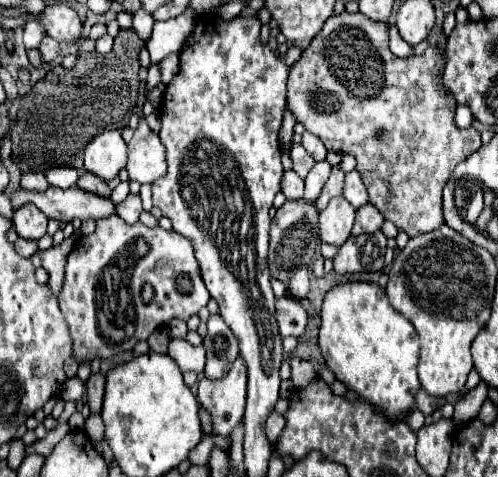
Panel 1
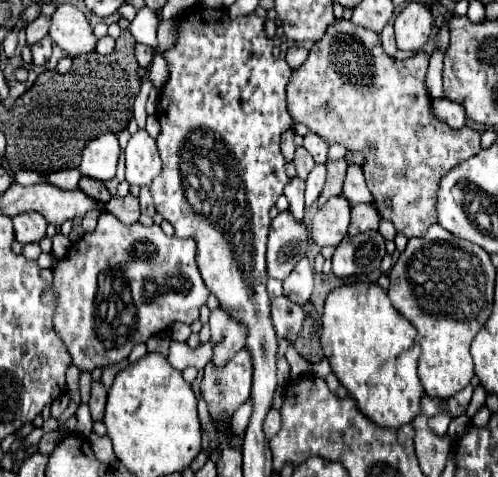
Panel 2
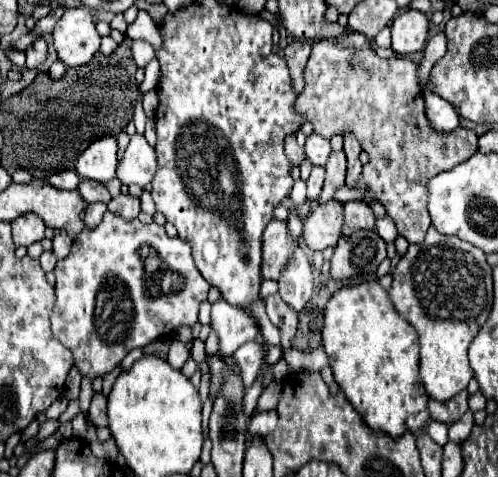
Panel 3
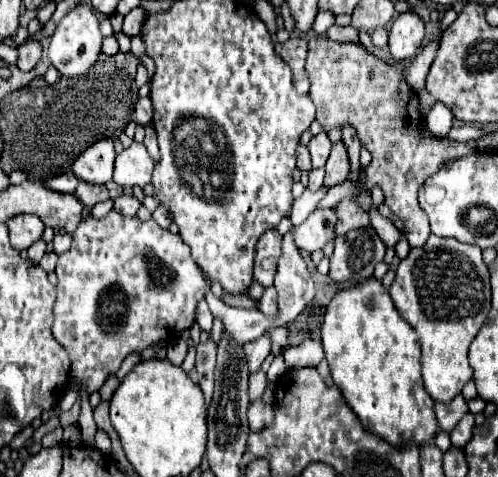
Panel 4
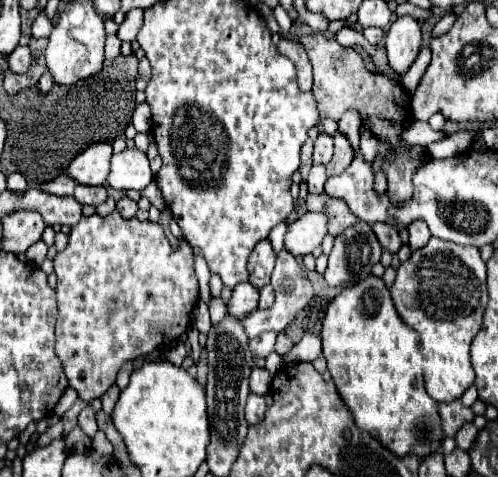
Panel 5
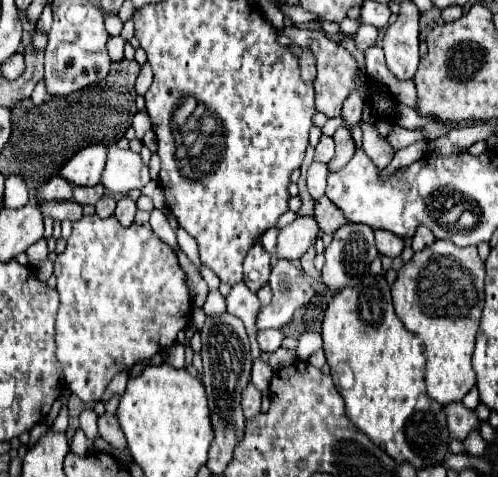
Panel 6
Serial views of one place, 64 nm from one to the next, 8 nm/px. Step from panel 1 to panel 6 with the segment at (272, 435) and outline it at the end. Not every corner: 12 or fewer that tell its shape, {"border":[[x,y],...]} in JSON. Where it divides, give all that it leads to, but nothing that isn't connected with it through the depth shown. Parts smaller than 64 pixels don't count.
{"border":[[254,384],[244,388],[244,416],[260,414],[260,390]]}

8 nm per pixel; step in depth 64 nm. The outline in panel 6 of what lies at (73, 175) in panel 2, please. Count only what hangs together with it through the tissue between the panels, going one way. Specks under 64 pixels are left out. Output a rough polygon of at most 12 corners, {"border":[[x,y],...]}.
{"border":[[60,176],[34,194],[36,202],[72,200],[72,184]]}

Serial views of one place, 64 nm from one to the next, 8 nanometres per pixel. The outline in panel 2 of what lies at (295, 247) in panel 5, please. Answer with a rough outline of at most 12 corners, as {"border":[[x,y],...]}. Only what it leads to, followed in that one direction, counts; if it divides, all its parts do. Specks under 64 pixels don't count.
{"border":[[344,196],[330,198],[312,218],[314,244],[338,246],[350,224]]}

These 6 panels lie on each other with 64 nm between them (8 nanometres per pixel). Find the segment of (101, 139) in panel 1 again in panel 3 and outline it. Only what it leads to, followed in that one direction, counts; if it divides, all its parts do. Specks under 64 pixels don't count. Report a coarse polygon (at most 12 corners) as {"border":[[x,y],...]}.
{"border":[[116,140],[92,142],[76,162],[82,178],[116,176]]}

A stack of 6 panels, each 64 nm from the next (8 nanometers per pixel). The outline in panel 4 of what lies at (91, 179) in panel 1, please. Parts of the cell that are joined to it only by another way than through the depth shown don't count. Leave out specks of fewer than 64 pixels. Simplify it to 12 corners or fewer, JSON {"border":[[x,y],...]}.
{"border":[[80,182],[74,194],[84,206],[110,198],[106,186]]}

